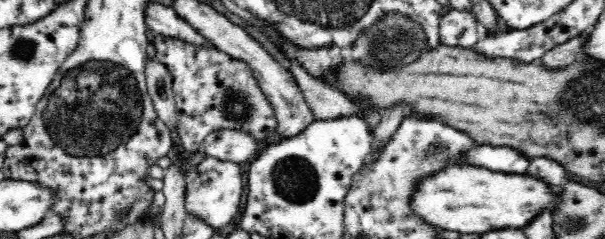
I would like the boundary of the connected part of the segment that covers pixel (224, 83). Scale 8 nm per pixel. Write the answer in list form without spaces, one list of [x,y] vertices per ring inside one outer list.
[[[155,34],[153,39],[157,61],[171,74],[176,107],[176,147],[184,152],[200,151],[205,136],[220,129],[244,130],[256,137],[262,145],[272,141],[276,135],[277,120],[273,106],[263,93],[252,69],[243,61],[216,49],[214,46],[196,46],[179,38]]]

